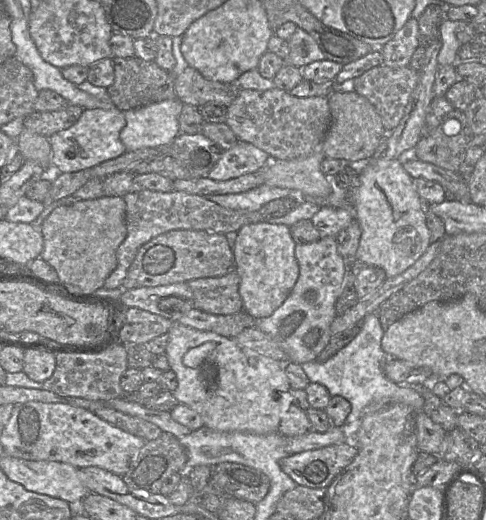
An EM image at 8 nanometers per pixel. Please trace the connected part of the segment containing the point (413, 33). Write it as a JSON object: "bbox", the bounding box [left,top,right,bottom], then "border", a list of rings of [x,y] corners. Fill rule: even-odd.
{"bbox":[381,18,419,68],"border":[[[409,18],[405,25],[381,49],[383,65],[397,68],[408,66],[417,47],[419,25],[418,20]]]}

